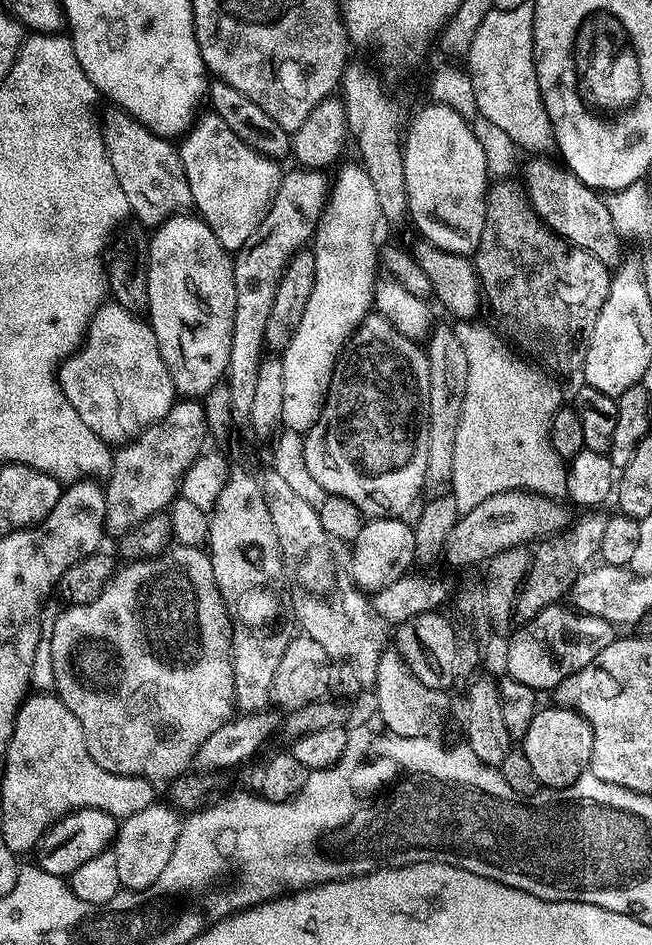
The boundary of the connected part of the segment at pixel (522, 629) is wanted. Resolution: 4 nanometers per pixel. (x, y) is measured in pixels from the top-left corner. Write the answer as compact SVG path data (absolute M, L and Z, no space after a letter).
M554 603L512 632L512 641L506 645L507 675L537 690L555 690L570 674L582 670L582 666L590 666L610 642L618 639L617 629L610 622L562 607Z

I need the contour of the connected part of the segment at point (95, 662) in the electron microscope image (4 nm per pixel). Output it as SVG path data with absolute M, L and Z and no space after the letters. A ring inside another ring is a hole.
M172 546L158 556L151 556L149 560L134 560L121 563L113 571L112 576L109 577L102 594L98 594L98 598L94 598L94 602L73 604L63 610L65 612L53 622L52 633L47 637L50 642L50 658L54 662L54 682L56 683L54 692L70 710L70 714L74 714L74 718L78 718L78 726L82 726L82 734L86 738L86 750L90 750L90 758L94 758L94 762L98 762L98 766L102 766L102 770L110 770L119 776L141 776L153 782L161 782L160 780L171 782L183 777L185 775L184 771L187 773L192 767L192 759L194 754L198 754L198 746L202 746L202 742L206 742L206 738L210 738L210 734L214 734L214 730L218 730L218 726L222 726L226 721L233 719L236 702L236 695L234 694L234 666L232 665L232 617L228 614L228 603L224 601L223 595L218 588L218 582L214 578L214 566L212 565L211 555L203 547Z

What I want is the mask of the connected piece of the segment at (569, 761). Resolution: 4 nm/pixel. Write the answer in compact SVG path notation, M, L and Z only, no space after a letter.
M541 707L534 714L534 722L530 722L530 730L526 730L522 741L522 751L526 754L526 762L530 762L534 774L540 779L545 789L555 790L557 788L568 788L578 777L589 771L592 762L592 751L594 750L594 738L590 722L579 716L573 708Z

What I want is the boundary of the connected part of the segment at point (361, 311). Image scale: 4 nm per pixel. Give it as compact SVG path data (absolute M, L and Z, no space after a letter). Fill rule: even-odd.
M359 162L343 164L335 169L336 181L331 181L320 221L317 222L315 235L310 241L314 254L314 290L310 293L310 303L306 305L306 314L302 314L302 322L298 322L298 330L294 338L290 338L290 342L282 350L282 378L286 382L286 387L280 422L289 432L306 434L312 429L314 422L320 416L324 400L328 397L332 371L336 359L340 357L340 351L344 349L344 343L374 308L373 296L378 275L376 227L382 224L378 194L363 164Z

